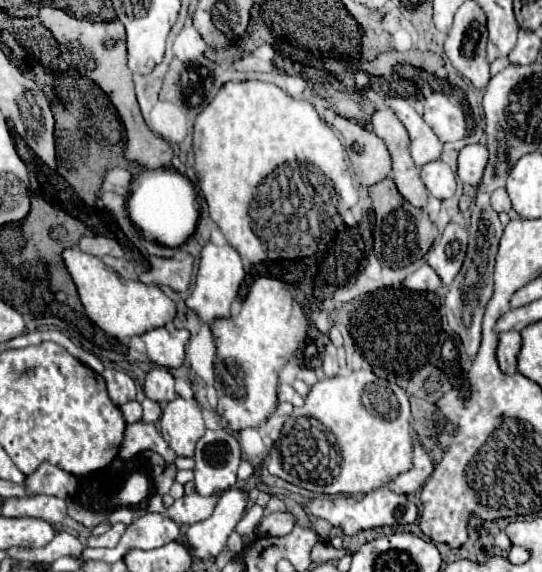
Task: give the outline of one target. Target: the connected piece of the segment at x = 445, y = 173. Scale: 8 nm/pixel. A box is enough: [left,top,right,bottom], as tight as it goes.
[421,160,455,200]

